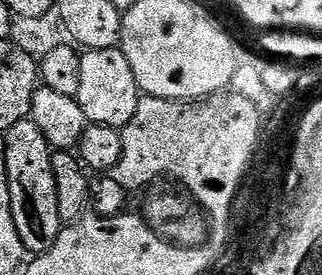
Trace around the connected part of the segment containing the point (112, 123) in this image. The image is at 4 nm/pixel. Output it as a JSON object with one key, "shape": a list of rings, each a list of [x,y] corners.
{"shape":[[[115,46],[84,50],[80,55],[80,62],[75,99],[82,112],[86,112],[89,123],[94,126],[109,126],[115,130],[130,124],[130,120],[134,120],[134,112],[138,112],[142,91],[124,51]]]}

